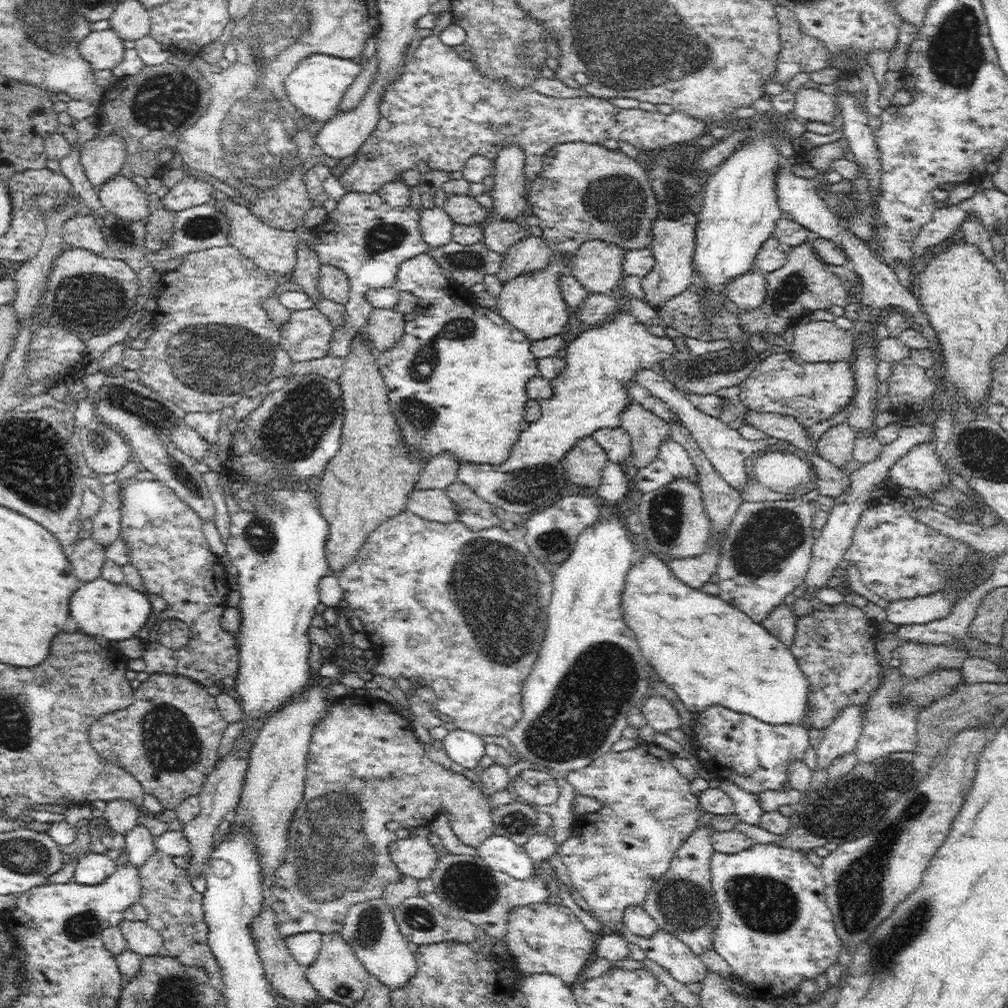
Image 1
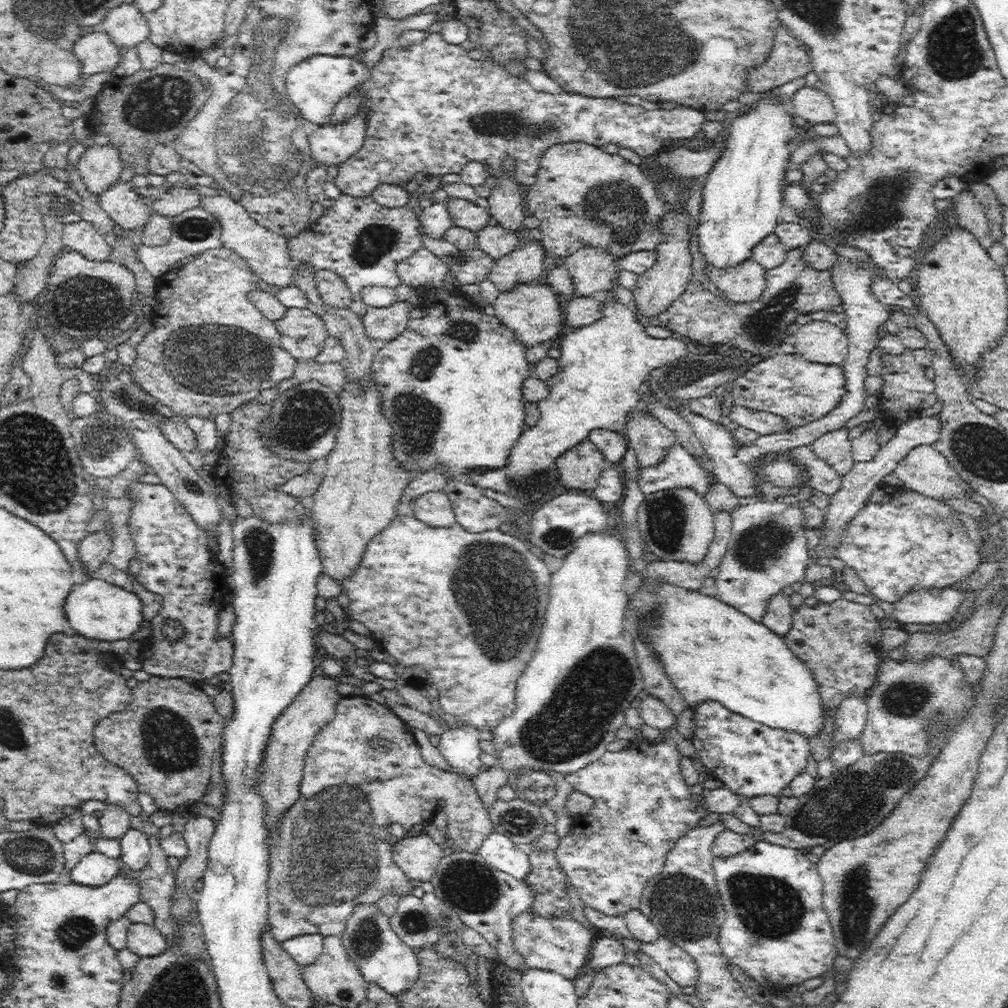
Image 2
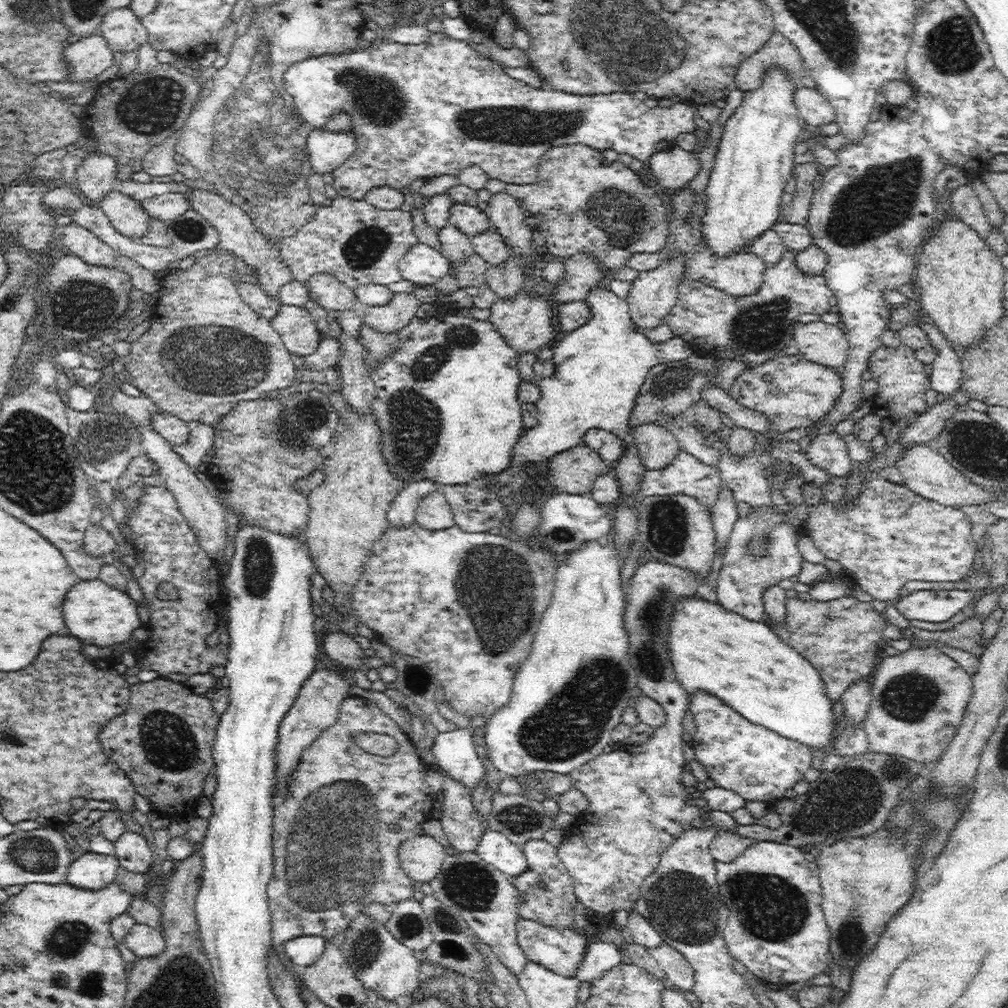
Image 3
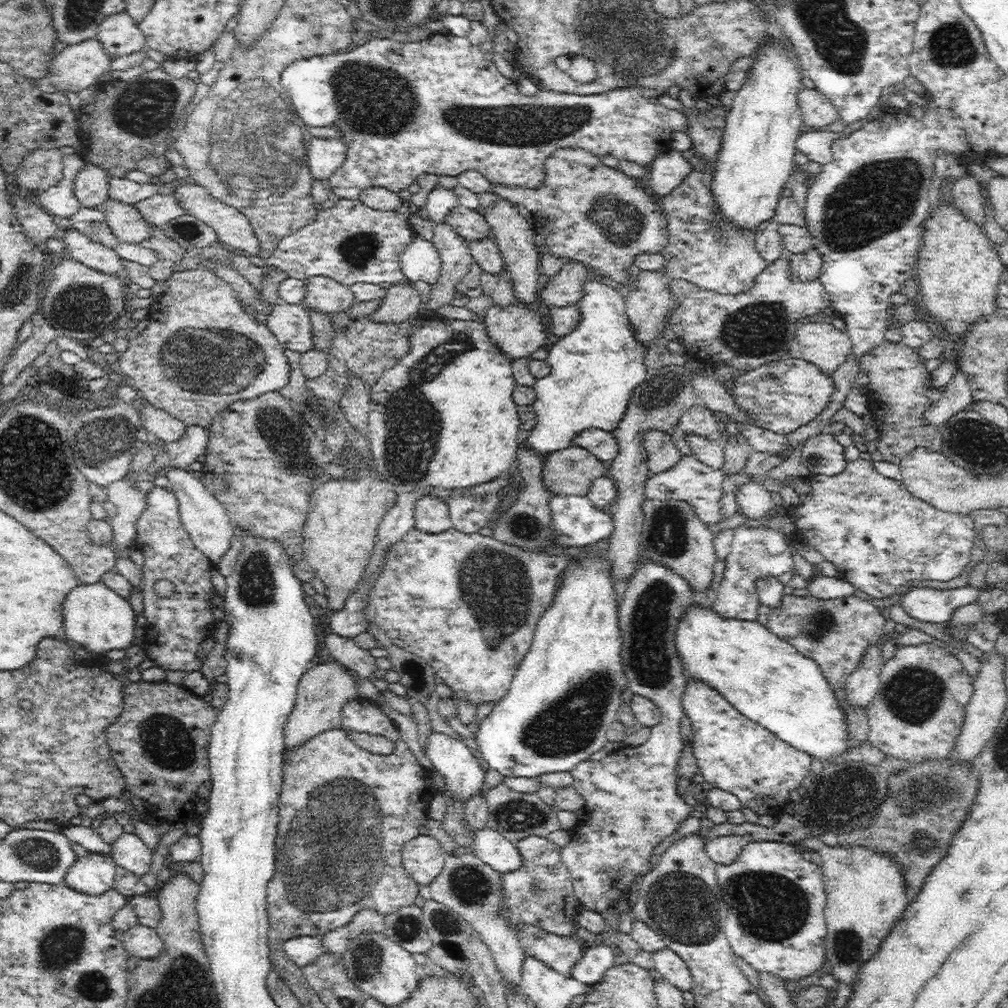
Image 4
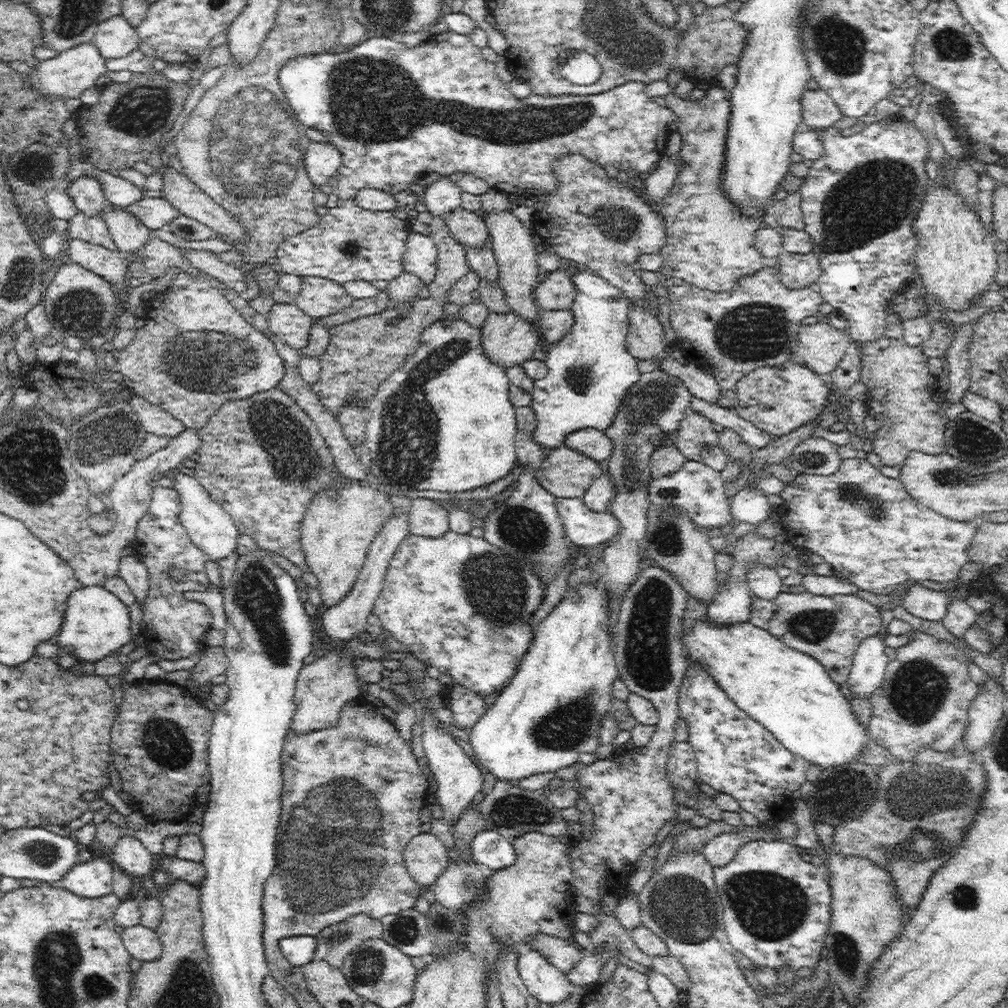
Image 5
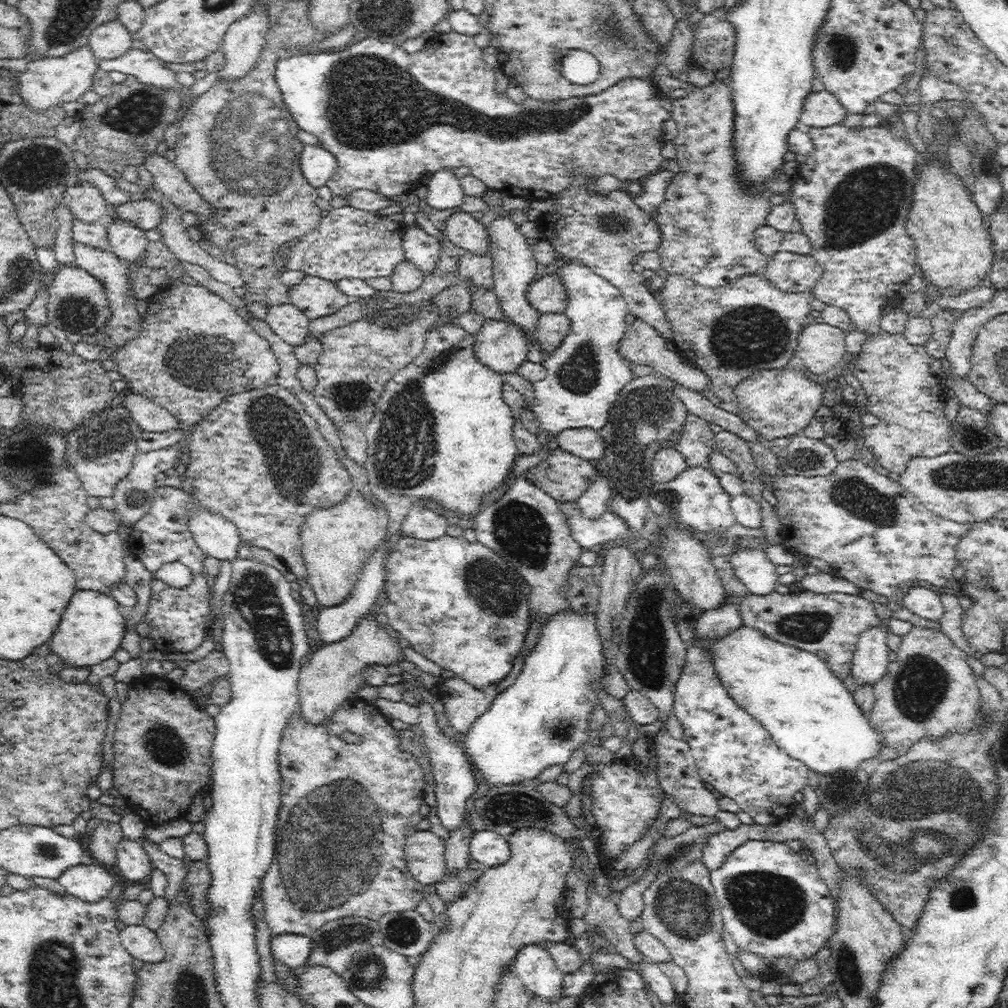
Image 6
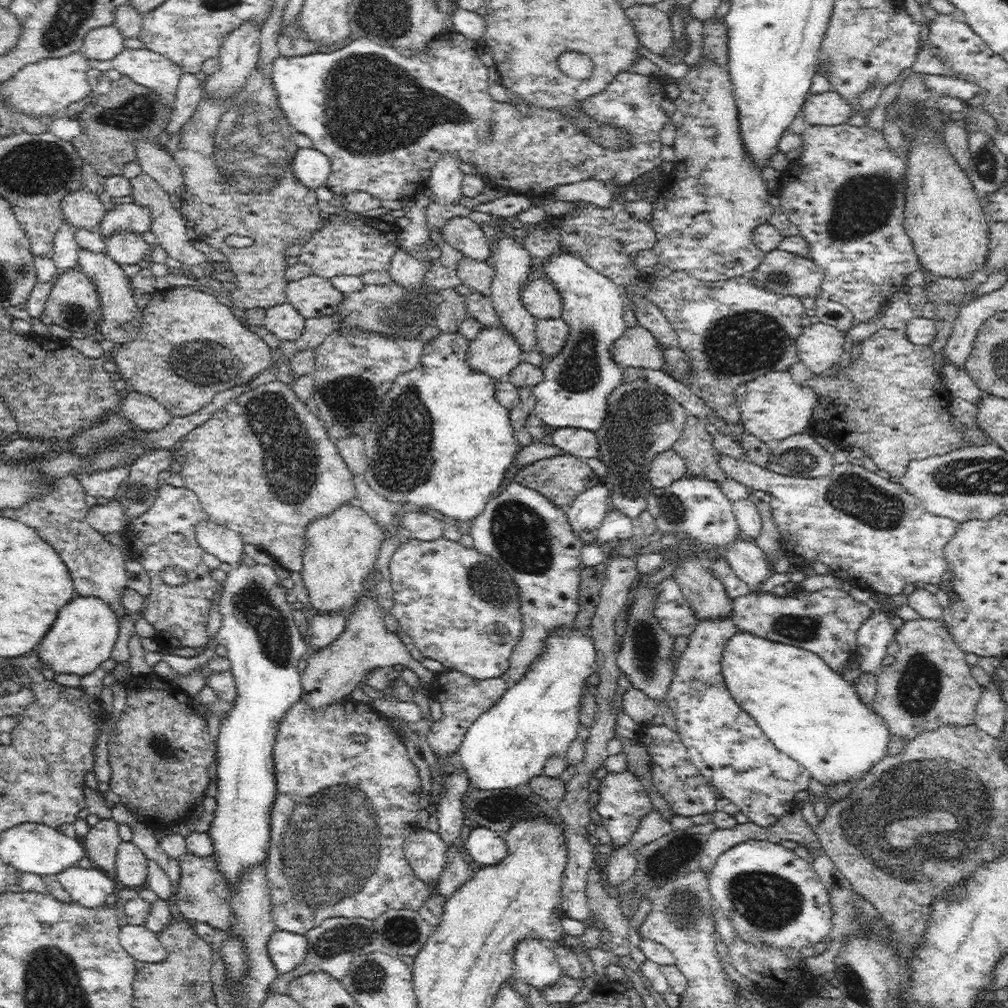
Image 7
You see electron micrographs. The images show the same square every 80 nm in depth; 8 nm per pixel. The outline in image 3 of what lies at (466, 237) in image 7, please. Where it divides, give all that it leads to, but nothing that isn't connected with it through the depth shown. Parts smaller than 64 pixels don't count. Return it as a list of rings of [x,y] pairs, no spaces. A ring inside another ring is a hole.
[[[455,202],[452,205],[448,222],[469,237],[492,228],[490,218],[484,211],[464,203]]]

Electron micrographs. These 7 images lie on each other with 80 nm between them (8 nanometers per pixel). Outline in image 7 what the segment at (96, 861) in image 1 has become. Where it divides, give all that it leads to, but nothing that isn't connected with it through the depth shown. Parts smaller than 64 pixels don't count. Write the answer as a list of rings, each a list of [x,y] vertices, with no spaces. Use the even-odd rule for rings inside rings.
[[[76,864],[57,874],[57,880],[69,892],[71,900],[88,908],[104,904],[106,896],[116,888],[114,880],[96,866],[82,868]]]

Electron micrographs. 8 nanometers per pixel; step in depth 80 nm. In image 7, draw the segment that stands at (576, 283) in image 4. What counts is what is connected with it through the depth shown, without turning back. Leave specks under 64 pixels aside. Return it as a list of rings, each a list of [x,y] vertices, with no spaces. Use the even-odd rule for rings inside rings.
[[[536,279],[520,292],[522,305],[536,320],[558,318],[562,314],[562,297],[550,279]]]

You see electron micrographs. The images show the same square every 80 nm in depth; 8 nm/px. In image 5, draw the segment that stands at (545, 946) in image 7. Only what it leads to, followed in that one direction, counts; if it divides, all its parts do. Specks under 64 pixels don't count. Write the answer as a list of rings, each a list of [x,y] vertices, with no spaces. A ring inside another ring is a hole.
[[[532,948],[526,954],[519,955],[517,966],[528,993],[540,1003],[551,1006],[564,1002],[574,994],[584,995],[590,992],[592,985],[595,985],[572,985],[564,973]]]

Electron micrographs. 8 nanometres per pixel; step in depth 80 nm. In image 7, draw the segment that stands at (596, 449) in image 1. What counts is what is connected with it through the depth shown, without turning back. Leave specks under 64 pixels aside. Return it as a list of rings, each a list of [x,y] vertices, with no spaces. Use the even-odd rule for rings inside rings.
[[[568,453],[560,454],[560,456],[554,456],[553,458],[544,458],[544,460],[538,460],[534,464],[523,467],[518,471],[518,475],[514,479],[514,482],[518,485],[540,492],[554,505],[558,505],[561,508],[566,508],[566,506],[574,502],[578,494],[598,486],[603,481],[588,464],[580,462],[577,457]]]

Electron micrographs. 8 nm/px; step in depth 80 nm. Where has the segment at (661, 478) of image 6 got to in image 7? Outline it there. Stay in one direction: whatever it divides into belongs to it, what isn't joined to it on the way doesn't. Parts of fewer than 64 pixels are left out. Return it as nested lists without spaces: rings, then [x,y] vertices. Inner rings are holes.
[[[673,449],[659,452],[654,461],[651,462],[649,480],[655,488],[668,488],[676,480],[684,478],[684,460]]]

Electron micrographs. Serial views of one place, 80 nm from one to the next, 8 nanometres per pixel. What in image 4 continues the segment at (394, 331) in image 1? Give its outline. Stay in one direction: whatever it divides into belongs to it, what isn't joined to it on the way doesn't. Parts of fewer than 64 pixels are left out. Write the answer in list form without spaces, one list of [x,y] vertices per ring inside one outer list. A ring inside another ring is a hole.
[[[405,279],[392,284],[386,290],[383,300],[373,306],[373,311],[369,317],[385,324],[408,322],[412,316],[418,313],[422,304],[420,294],[414,288],[413,283]],[[406,281],[408,284],[403,285]]]

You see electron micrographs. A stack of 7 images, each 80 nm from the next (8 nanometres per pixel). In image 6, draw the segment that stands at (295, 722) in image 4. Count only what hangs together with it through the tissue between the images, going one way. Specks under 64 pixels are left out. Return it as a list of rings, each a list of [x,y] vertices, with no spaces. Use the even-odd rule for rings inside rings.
[[[368,612],[346,638],[320,647],[309,656],[310,661],[301,666],[297,682],[300,716],[310,724],[324,724],[332,720],[338,707],[354,697],[358,688],[364,684],[365,668],[370,665],[388,667],[394,662],[404,660],[403,649],[396,642],[395,634],[387,626],[378,624]]]

